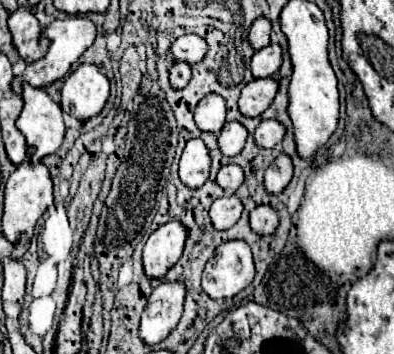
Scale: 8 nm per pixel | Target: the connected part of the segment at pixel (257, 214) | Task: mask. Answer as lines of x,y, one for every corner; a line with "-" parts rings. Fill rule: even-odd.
257,206
249,214
249,224
251,224
253,232
257,232
261,236
269,236
279,226
279,216
271,206

